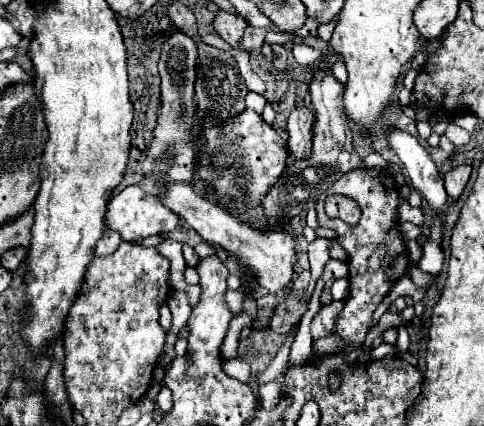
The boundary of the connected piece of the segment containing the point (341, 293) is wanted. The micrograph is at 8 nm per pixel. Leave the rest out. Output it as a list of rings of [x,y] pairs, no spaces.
[[[340,277],[332,283],[332,297],[334,299],[344,299],[348,293],[348,277]]]

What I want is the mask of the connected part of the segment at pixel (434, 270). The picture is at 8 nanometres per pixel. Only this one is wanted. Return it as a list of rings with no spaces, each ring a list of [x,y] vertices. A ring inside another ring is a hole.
[[[436,217],[434,225],[432,225],[432,237],[428,243],[424,243],[424,257],[418,263],[418,267],[430,275],[438,275],[442,269],[442,263],[444,263],[440,239],[442,239],[442,221]]]

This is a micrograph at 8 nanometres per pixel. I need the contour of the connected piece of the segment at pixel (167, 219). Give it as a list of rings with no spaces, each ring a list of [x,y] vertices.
[[[130,185],[122,189],[118,195],[114,195],[108,203],[108,211],[104,215],[104,223],[108,229],[118,231],[124,241],[142,241],[150,235],[160,235],[160,233],[170,233],[178,227],[178,215],[174,215],[168,207],[160,203],[156,195],[150,195],[142,191],[138,185]]]

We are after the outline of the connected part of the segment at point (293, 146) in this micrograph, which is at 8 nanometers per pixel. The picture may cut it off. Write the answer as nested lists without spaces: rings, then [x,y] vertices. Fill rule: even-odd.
[[[308,107],[294,109],[288,117],[288,149],[296,159],[306,159],[312,149],[314,111]]]

